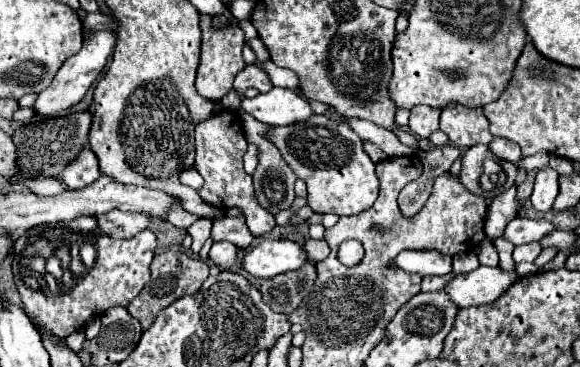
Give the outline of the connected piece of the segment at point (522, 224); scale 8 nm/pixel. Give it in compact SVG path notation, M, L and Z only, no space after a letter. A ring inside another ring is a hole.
M515 218L505 228L505 238L513 244L529 244L539 242L543 236L553 232L557 226L551 220L531 220L531 218Z

